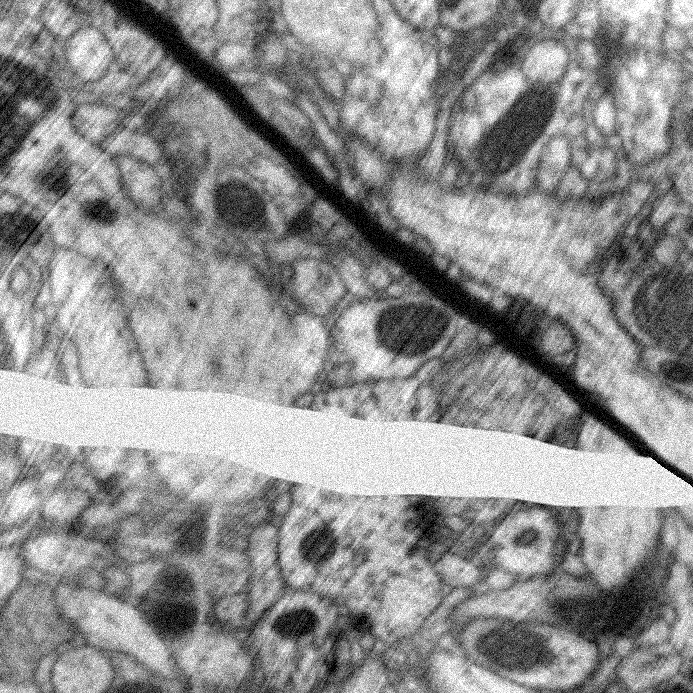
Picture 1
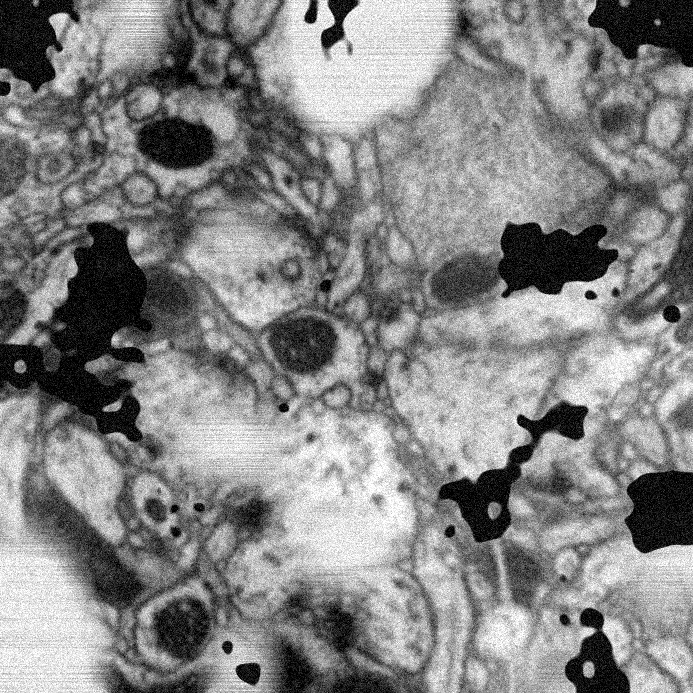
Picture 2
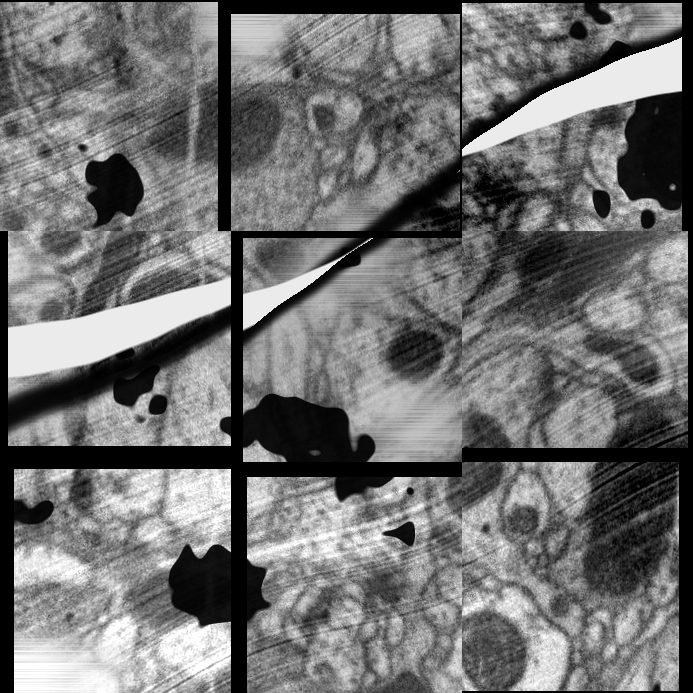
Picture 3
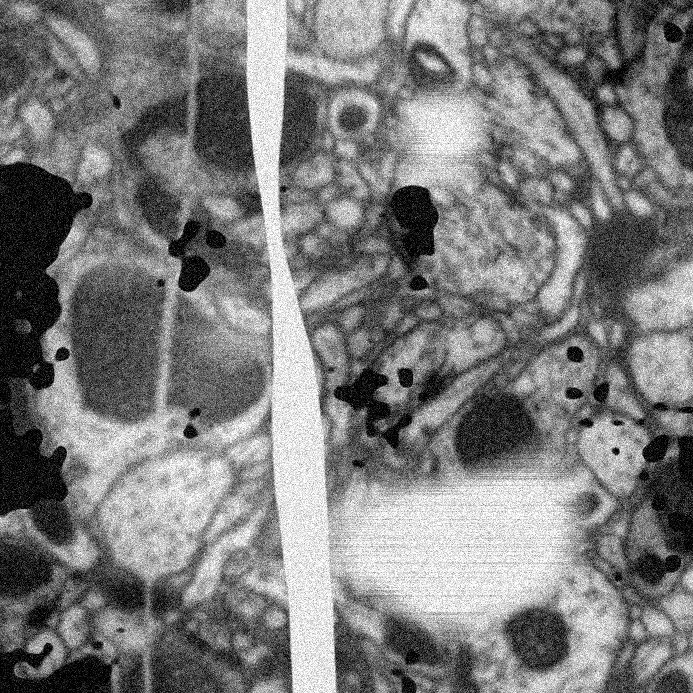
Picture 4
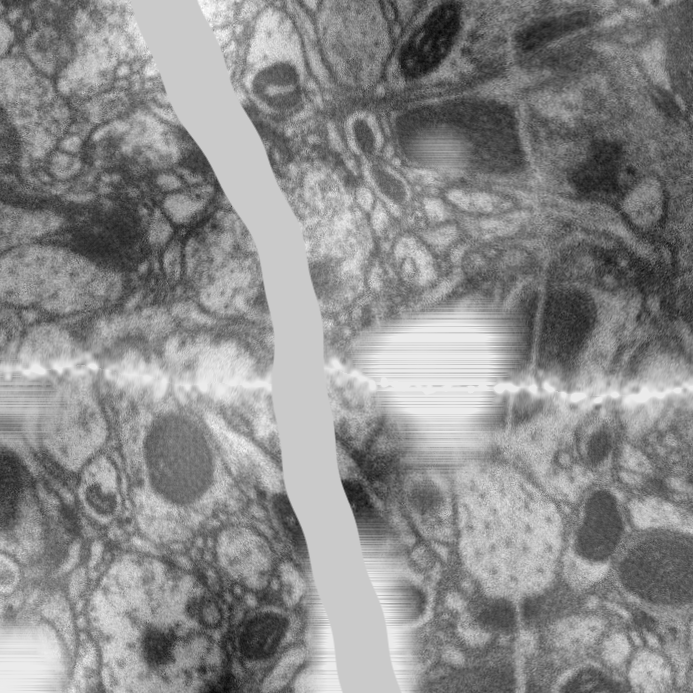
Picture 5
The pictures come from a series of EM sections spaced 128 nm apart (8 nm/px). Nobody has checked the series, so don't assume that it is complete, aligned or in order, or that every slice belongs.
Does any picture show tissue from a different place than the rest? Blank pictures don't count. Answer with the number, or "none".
none

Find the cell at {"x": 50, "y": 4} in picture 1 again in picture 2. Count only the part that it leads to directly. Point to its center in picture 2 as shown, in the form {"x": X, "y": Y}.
{"x": 681, "y": 79}

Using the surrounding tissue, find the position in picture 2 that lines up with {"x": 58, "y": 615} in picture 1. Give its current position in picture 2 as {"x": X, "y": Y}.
{"x": 628, "y": 582}

